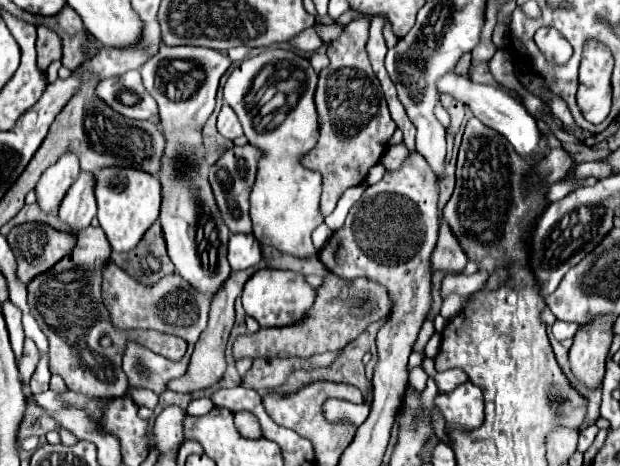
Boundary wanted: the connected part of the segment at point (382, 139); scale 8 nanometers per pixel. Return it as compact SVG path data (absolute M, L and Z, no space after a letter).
M359 16L345 26L343 34L329 44L327 56L331 64L319 72L319 82L315 90L315 106L321 120L321 136L317 146L303 158L303 164L311 170L323 174L323 194L321 194L321 214L333 212L341 194L365 182L367 172L375 166L395 132L395 124L389 116L385 98L379 98L379 84L373 76L371 62L367 58L367 36L369 20Z

